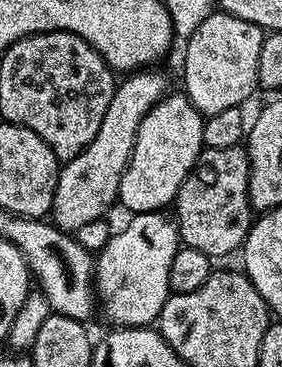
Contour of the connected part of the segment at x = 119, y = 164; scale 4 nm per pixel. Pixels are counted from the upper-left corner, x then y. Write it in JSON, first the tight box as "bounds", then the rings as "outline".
{"bounds":[52,69,168,233],"outline":[[[139,69],[123,79],[126,80],[115,86],[108,113],[104,113],[104,121],[100,121],[96,137],[92,137],[90,144],[75,159],[65,160],[59,170],[52,222],[67,233],[76,233],[80,225],[103,218],[107,214],[105,211],[118,203],[120,177],[124,177],[124,169],[132,157],[140,121],[144,121],[148,112],[168,94],[166,79],[158,69]]]}

